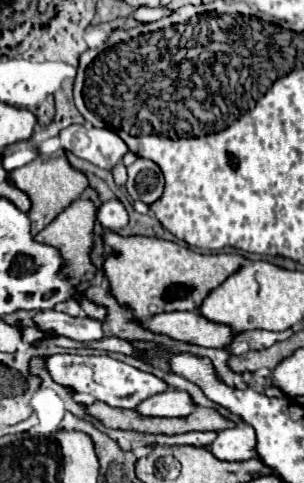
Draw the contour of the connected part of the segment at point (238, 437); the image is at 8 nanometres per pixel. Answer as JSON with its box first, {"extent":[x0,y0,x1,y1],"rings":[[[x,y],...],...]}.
{"extent":[210,424,256,462],"rings":[[[238,424],[236,428],[218,432],[216,440],[210,444],[210,452],[218,460],[240,462],[240,460],[248,460],[256,456],[254,446],[256,446],[256,436],[252,426]]]}

